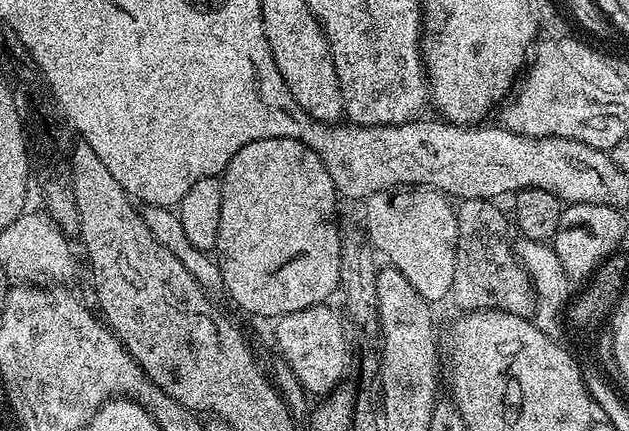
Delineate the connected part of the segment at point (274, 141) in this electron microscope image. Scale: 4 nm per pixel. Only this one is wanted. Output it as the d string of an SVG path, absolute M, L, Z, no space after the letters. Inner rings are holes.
M273 137L272 139L256 139L256 143L248 143L232 155L228 167L220 178L222 183L222 199L220 201L220 235L216 246L216 253L222 256L222 285L226 293L246 313L255 313L258 317L271 317L277 319L288 315L292 311L304 311L313 305L329 302L330 296L339 292L340 267L342 255L343 234L338 233L338 201L340 194L334 188L334 180L312 147L296 139Z

